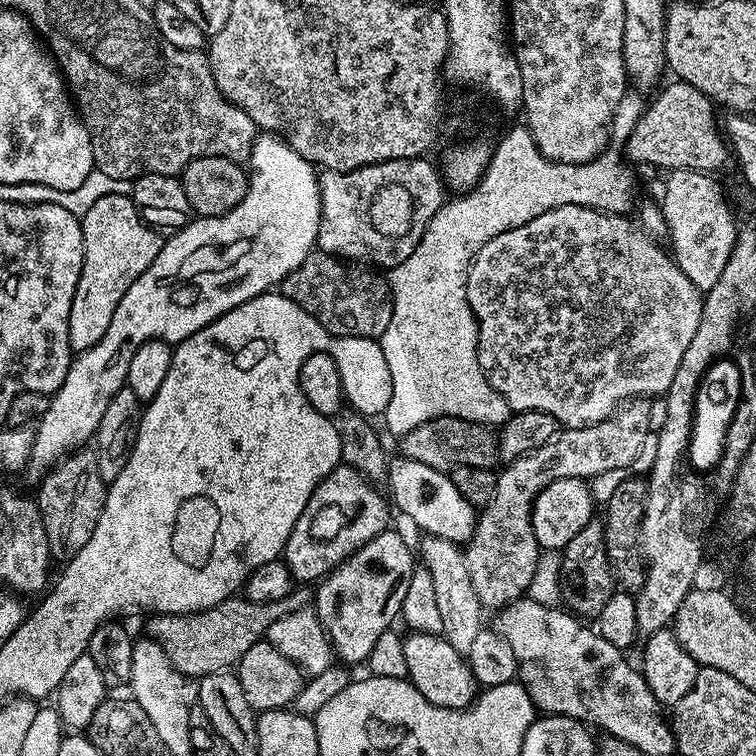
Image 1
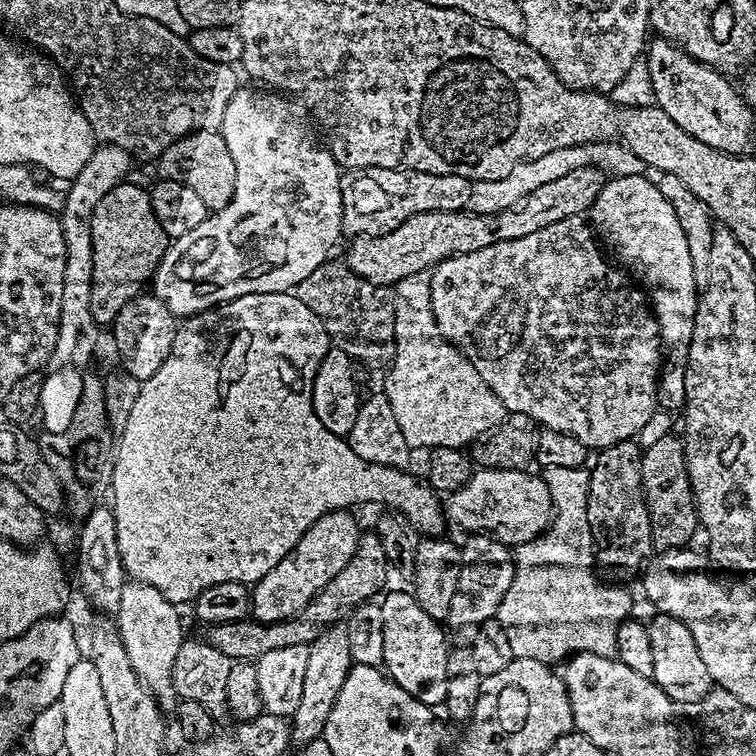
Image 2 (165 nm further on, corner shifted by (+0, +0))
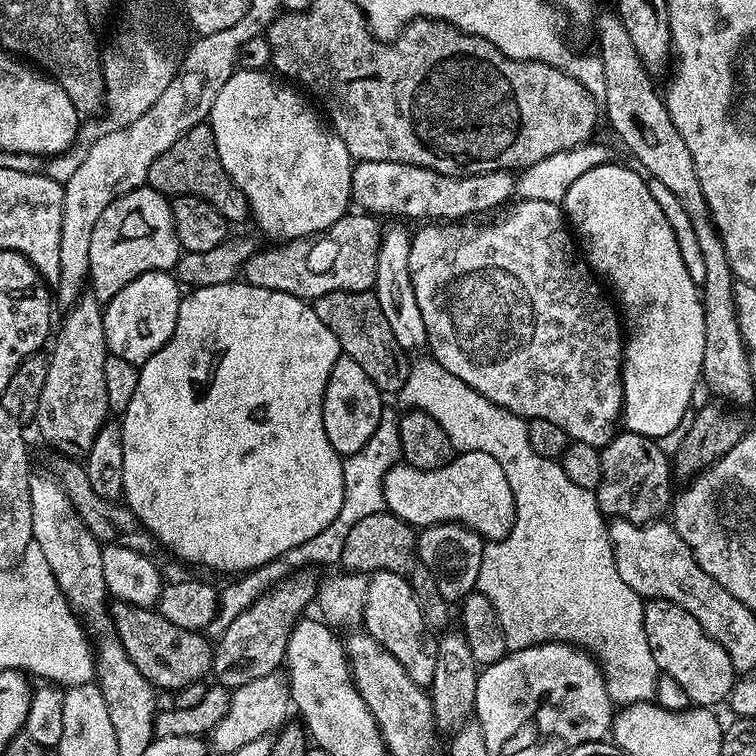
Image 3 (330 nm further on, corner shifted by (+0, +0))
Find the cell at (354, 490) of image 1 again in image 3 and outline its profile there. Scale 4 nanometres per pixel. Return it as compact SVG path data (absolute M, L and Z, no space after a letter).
M301 570L277 580L268 591L261 594L253 604L226 630L214 644L212 672L219 683L229 690L246 686L254 678L266 678L281 671L288 655L288 639L296 621L305 615L304 607L315 601L318 591L318 576L312 570Z

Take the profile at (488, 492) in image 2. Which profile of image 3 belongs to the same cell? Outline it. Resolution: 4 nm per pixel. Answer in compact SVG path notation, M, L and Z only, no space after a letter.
M481 452L453 455L450 463L438 470L418 470L403 462L395 464L384 479L384 506L393 516L417 529L430 524L461 524L483 536L485 541L500 540L507 536L516 517L514 494L510 490L510 482L506 482L506 473L502 471L502 466L498 466L496 459Z

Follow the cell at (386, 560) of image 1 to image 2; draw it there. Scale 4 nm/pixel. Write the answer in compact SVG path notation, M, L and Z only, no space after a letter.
M329 626L320 633L316 640L307 645L306 674L302 681L302 695L298 706L290 717L292 726L291 743L296 746L309 744L311 740L321 739L324 735L326 718L330 718L330 710L334 706L334 698L346 680L346 674L352 668L350 658L350 642L348 629L344 626Z

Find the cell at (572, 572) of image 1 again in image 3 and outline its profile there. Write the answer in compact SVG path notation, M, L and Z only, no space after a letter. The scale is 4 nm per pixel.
M620 430L600 449L602 482L596 487L596 501L605 517L629 520L635 524L650 524L669 511L674 496L673 469L670 456L659 448L651 436Z

